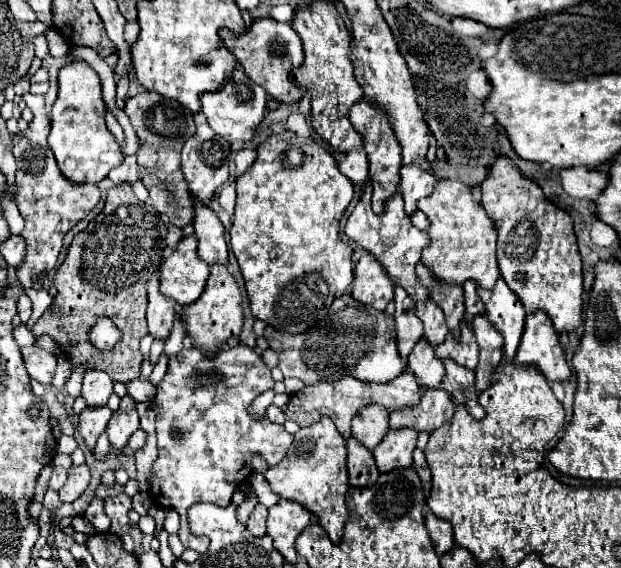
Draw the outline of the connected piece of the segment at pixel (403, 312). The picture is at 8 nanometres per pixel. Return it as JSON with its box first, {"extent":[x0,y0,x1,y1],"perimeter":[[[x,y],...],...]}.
{"extent":[395,287,421,365],"perimeter":[[[395,287],[395,333],[397,347],[403,365],[407,365],[407,355],[413,351],[415,343],[421,339],[421,321],[415,315],[415,305],[401,287]]]}

